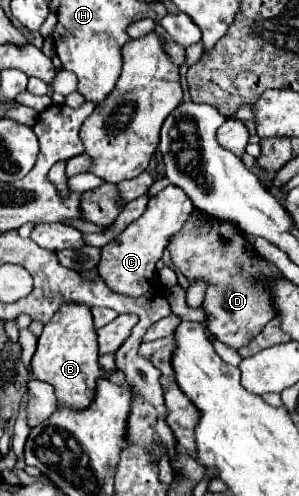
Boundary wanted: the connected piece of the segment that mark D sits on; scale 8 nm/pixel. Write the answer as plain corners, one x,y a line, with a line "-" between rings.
190,215
186,225
170,237
166,249
170,251
174,267
178,267
188,281
202,279
208,283
202,307
208,313
206,329
218,341
232,349
240,349
276,317
278,311
272,301
270,285
272,281
282,279
282,273
278,273
262,255
254,253
254,247
234,223
222,219
208,219
204,223

